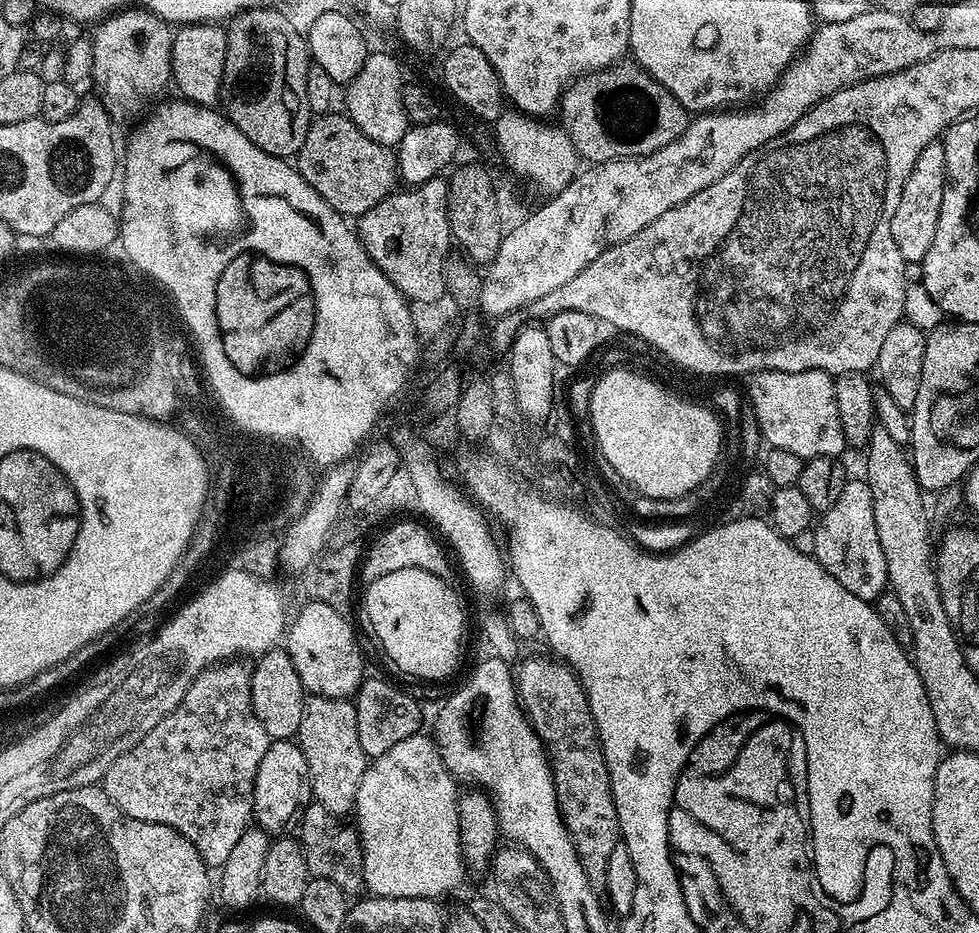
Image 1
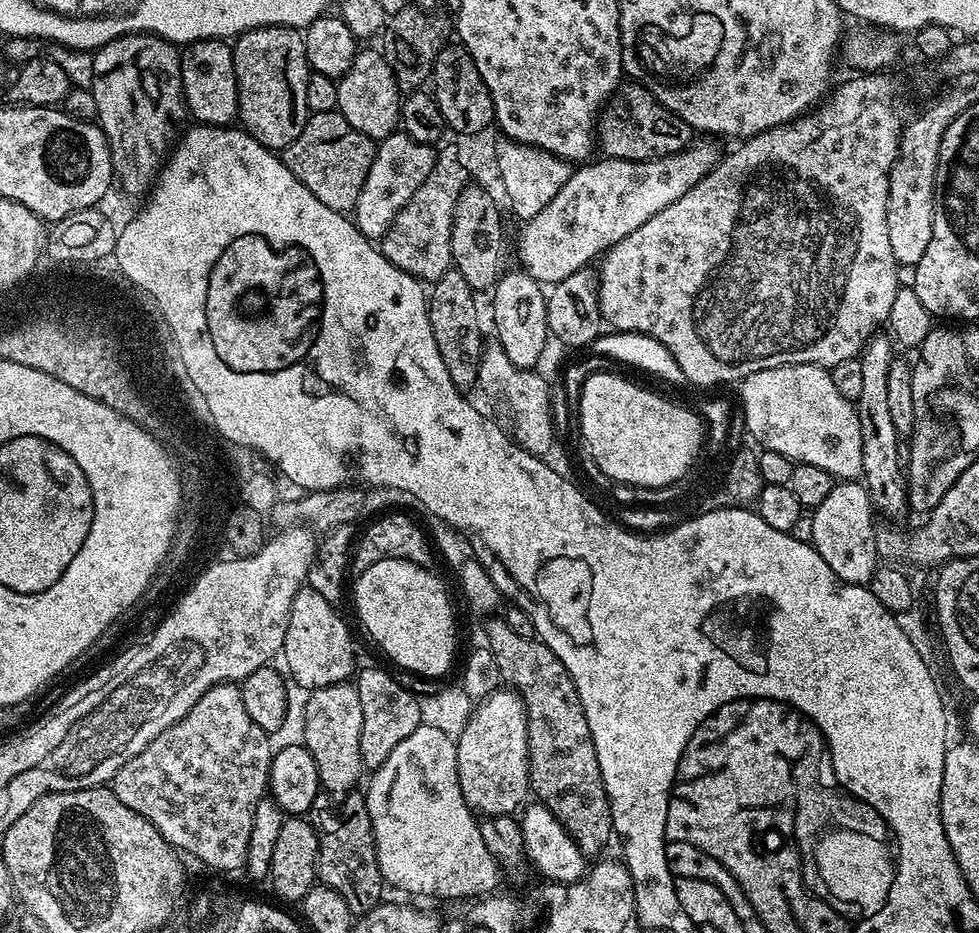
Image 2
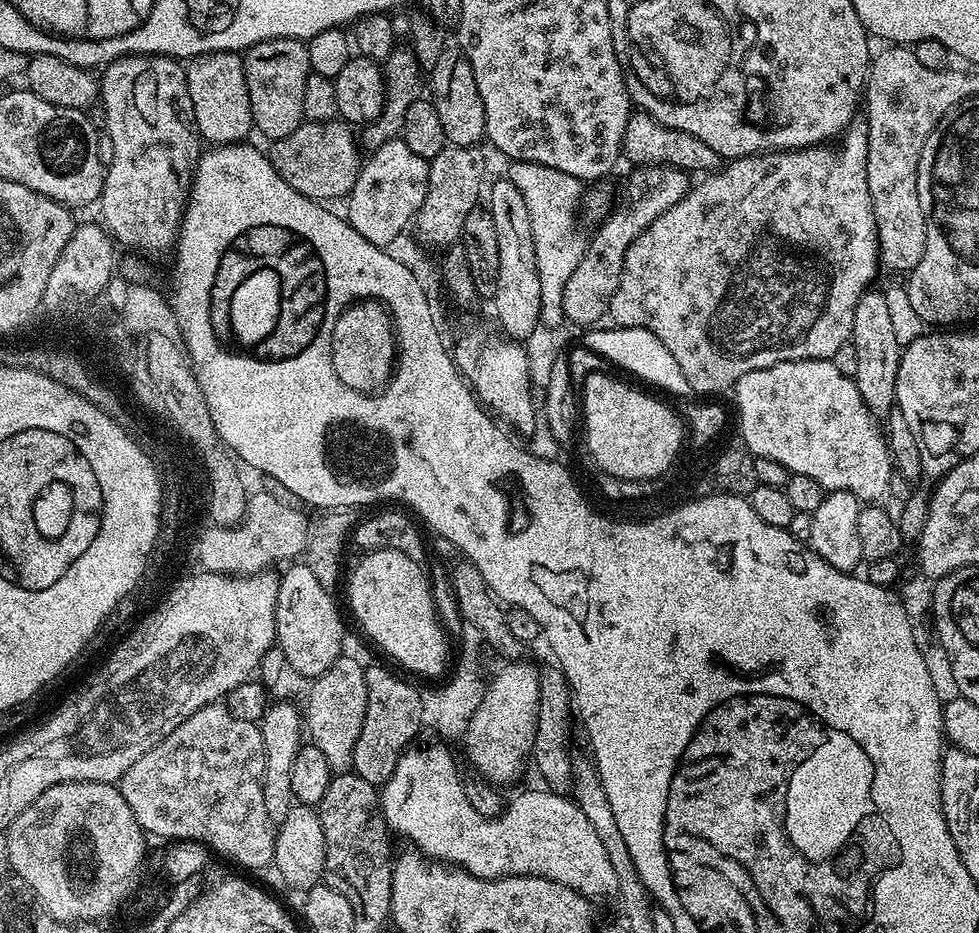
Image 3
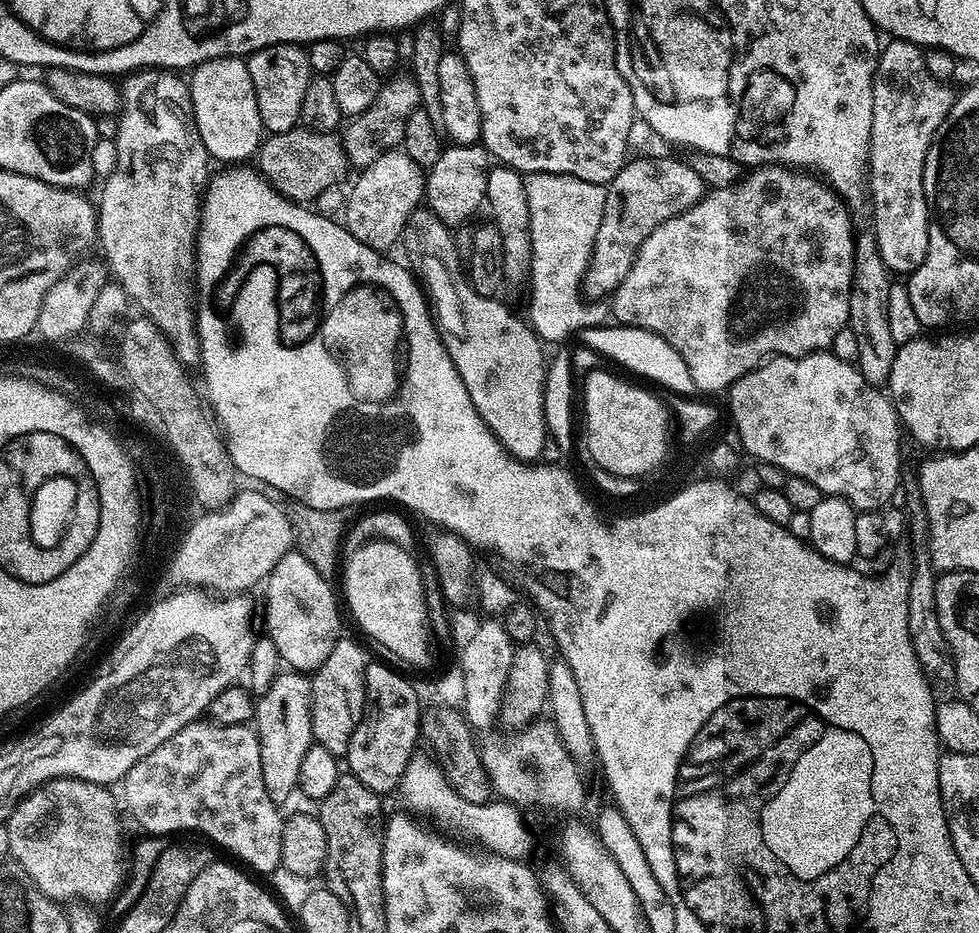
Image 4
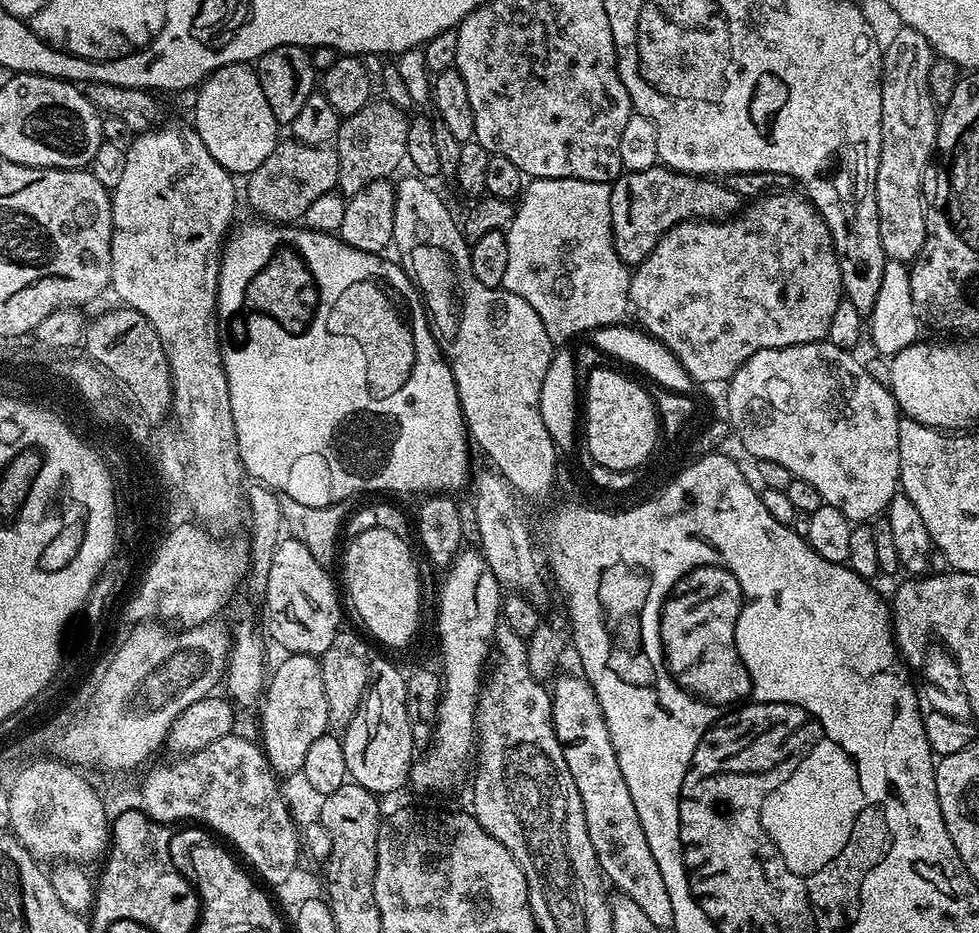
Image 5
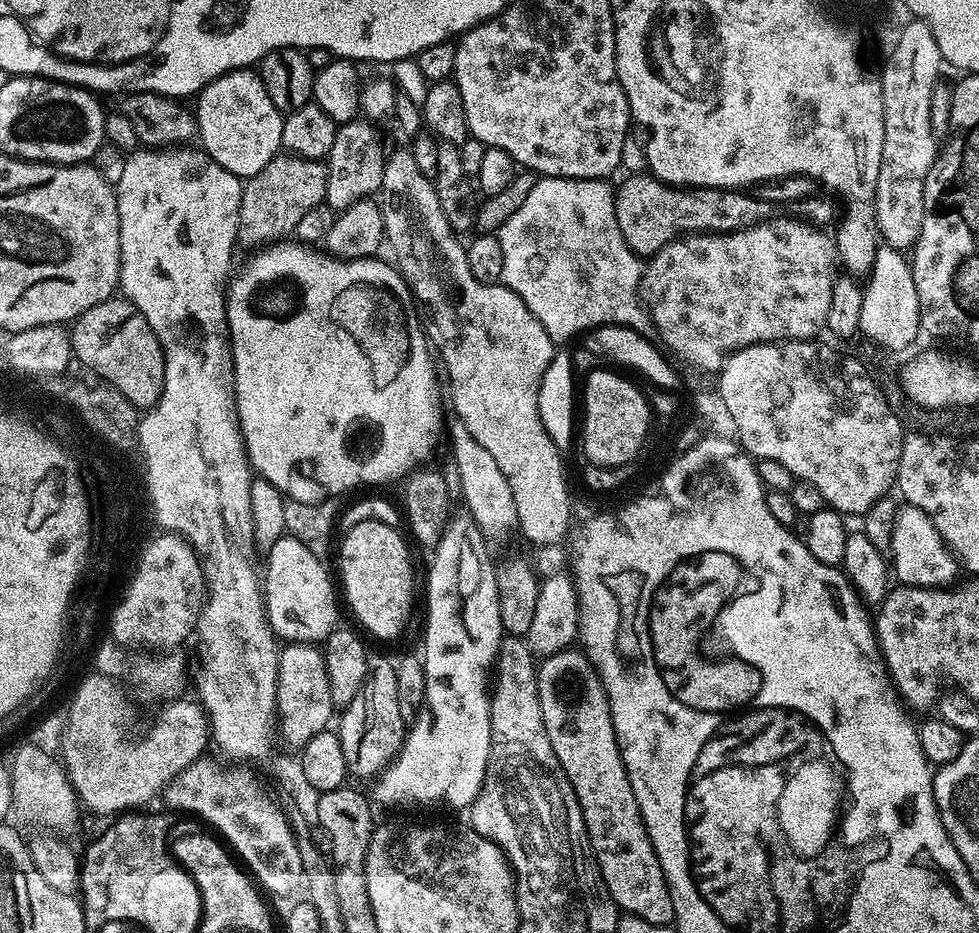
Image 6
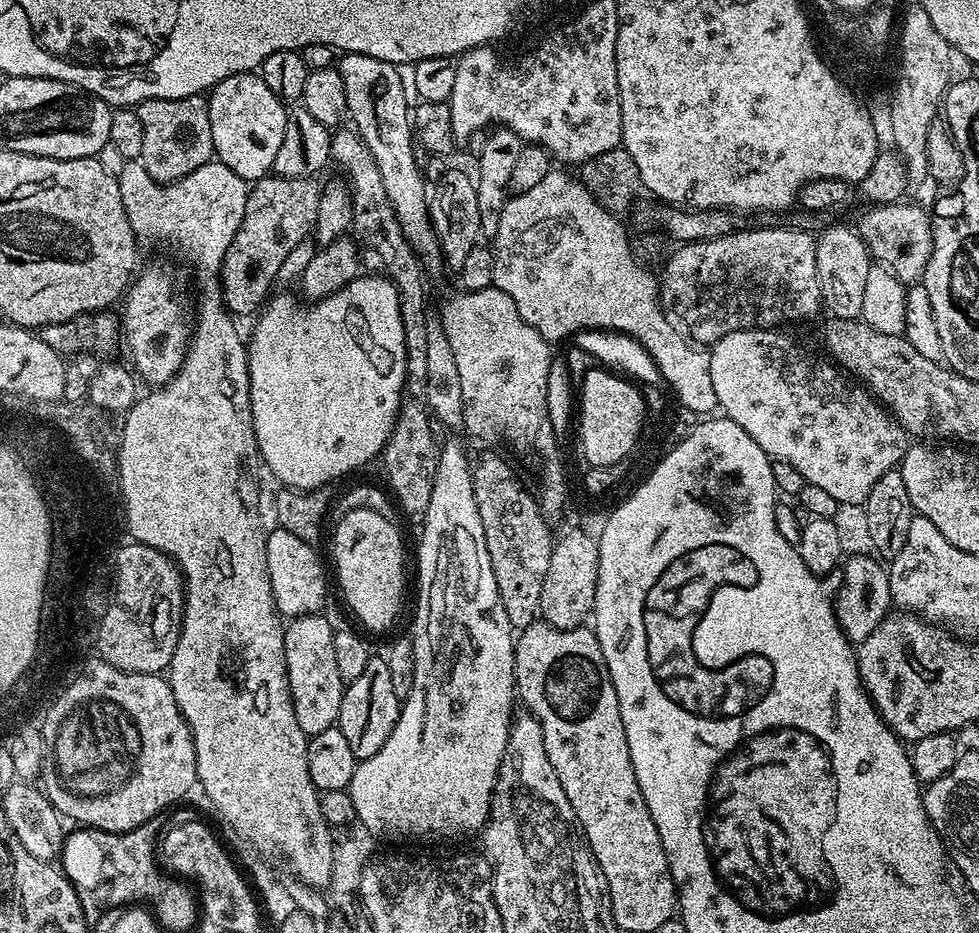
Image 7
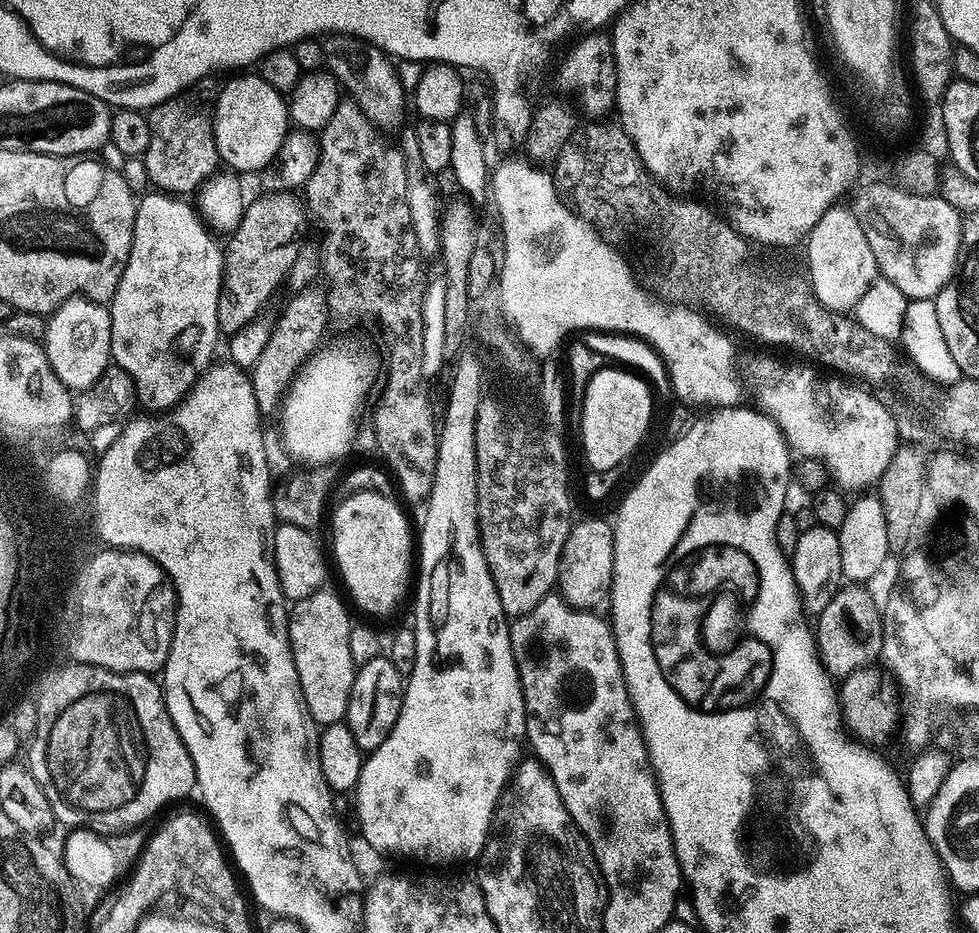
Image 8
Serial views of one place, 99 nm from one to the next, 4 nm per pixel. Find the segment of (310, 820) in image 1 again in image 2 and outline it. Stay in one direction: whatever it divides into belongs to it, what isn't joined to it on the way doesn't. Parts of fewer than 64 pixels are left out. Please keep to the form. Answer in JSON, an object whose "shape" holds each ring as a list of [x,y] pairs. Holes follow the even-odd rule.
{"shape":[[[363,819],[360,820],[340,820],[333,828],[323,829],[316,859],[316,874],[319,883],[338,890],[338,894],[346,898],[354,914],[366,913],[382,900],[380,896],[382,881],[376,861],[372,826]]]}

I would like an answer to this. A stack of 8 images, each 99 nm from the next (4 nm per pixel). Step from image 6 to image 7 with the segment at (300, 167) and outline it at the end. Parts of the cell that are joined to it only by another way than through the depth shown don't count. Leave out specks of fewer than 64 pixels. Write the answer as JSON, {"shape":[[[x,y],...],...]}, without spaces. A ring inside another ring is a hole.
{"shape":[[[269,174],[249,187],[242,226],[238,226],[238,234],[234,234],[234,242],[230,242],[230,250],[226,250],[226,258],[220,267],[220,289],[224,291],[224,305],[229,312],[237,317],[251,317],[273,291],[272,283],[283,270],[284,259],[307,236],[309,239],[316,227],[321,190],[321,185],[316,182],[312,178]]]}

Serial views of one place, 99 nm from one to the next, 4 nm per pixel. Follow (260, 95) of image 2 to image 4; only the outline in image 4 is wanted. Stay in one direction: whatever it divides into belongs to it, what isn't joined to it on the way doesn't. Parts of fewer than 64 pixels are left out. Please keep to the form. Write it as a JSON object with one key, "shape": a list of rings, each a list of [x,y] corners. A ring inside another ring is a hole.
{"shape":[[[275,44],[253,52],[247,61],[265,133],[285,132],[297,127],[300,124],[302,98],[314,75],[308,64],[307,51],[300,44]]]}

